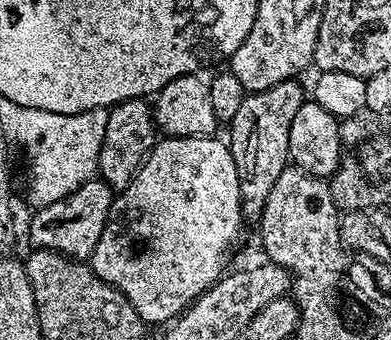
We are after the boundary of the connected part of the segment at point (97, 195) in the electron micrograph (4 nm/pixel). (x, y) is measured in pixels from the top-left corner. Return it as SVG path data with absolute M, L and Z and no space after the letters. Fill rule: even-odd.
M101 178L88 179L62 200L33 212L26 232L28 245L37 250L62 252L71 259L89 260L102 235L113 198L113 190Z

